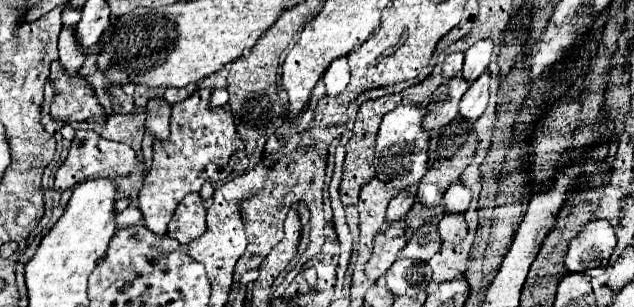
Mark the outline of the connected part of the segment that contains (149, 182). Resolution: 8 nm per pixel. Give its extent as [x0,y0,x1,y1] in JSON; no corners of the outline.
[138,89,244,235]

